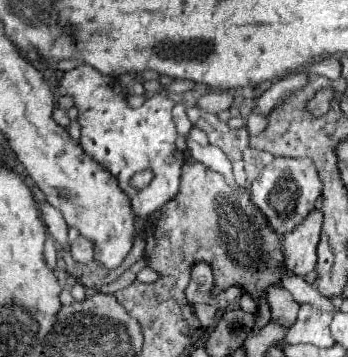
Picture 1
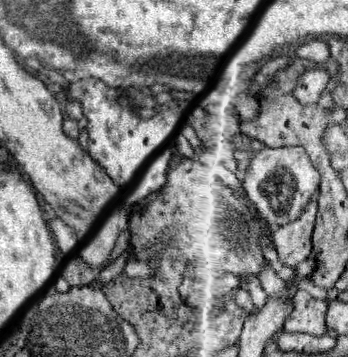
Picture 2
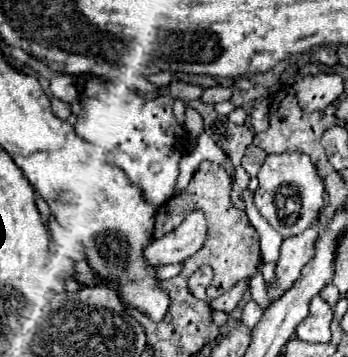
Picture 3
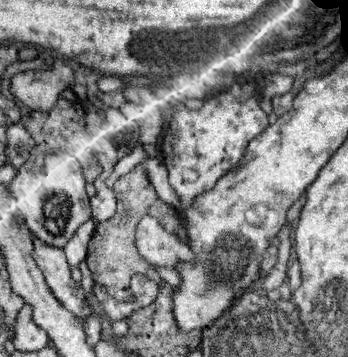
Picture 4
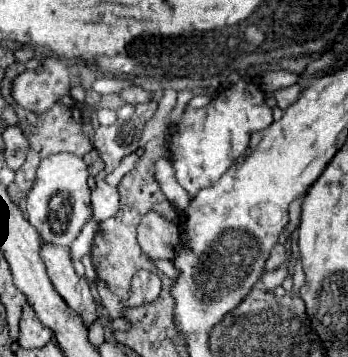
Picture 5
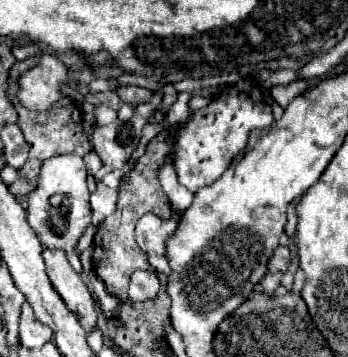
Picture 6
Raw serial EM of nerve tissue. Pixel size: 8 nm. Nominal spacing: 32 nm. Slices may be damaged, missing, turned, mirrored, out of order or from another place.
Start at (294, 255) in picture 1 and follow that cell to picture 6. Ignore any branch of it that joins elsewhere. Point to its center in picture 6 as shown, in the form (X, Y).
(72, 289)

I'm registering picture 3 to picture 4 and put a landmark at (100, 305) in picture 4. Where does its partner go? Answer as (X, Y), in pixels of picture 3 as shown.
(244, 298)

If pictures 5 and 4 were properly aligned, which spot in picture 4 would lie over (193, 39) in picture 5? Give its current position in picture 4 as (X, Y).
(197, 36)

